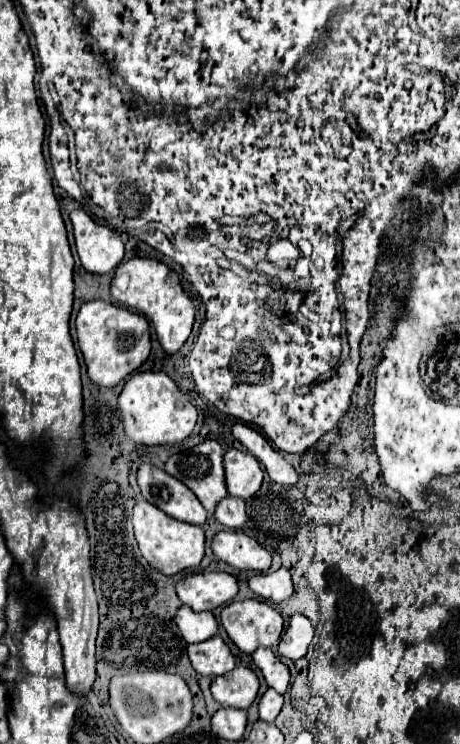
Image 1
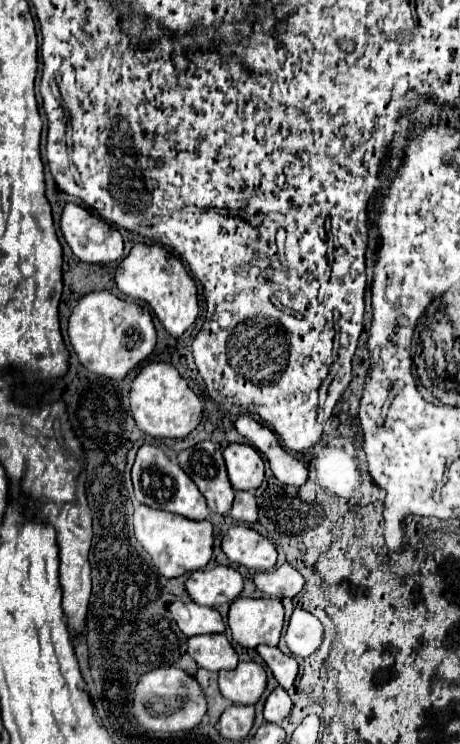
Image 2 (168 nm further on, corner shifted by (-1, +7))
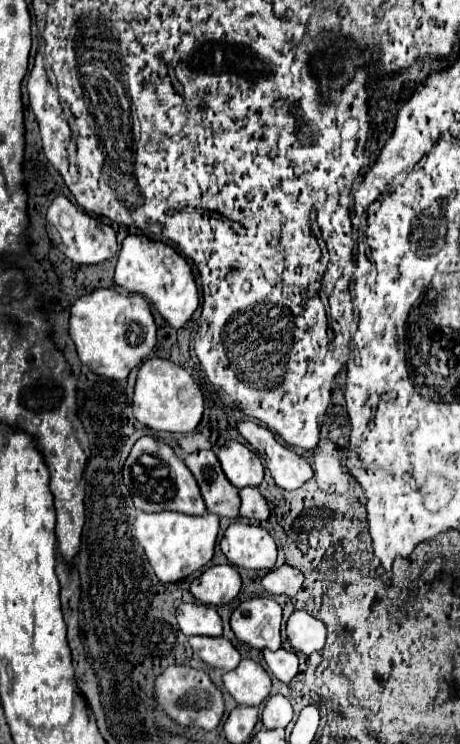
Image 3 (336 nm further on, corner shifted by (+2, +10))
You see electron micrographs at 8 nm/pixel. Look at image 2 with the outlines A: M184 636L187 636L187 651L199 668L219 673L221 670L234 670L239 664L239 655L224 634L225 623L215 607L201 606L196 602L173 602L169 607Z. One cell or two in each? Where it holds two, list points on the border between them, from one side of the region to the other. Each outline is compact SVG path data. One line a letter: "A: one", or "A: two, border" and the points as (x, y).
A: two, border (223, 633), (202, 633), (191, 635), (187, 639)

